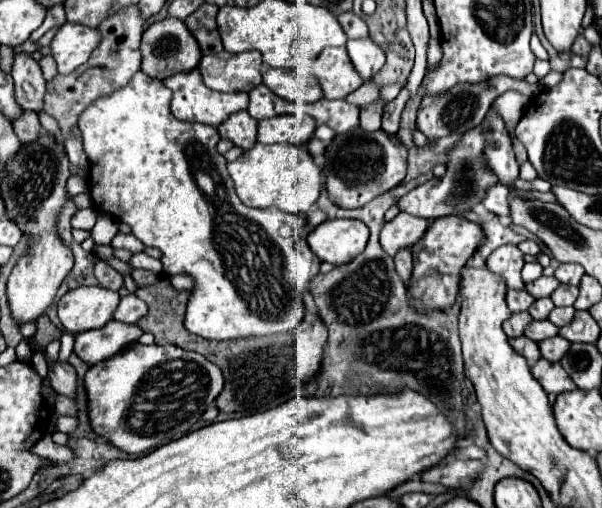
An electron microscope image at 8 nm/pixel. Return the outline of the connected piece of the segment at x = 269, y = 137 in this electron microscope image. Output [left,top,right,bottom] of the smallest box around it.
[257,114,315,144]

